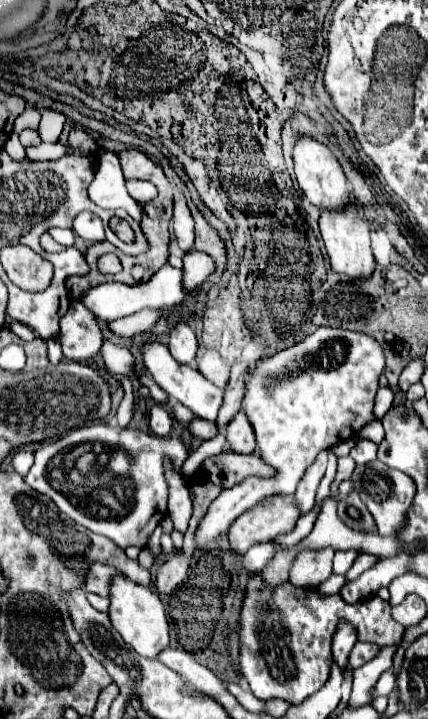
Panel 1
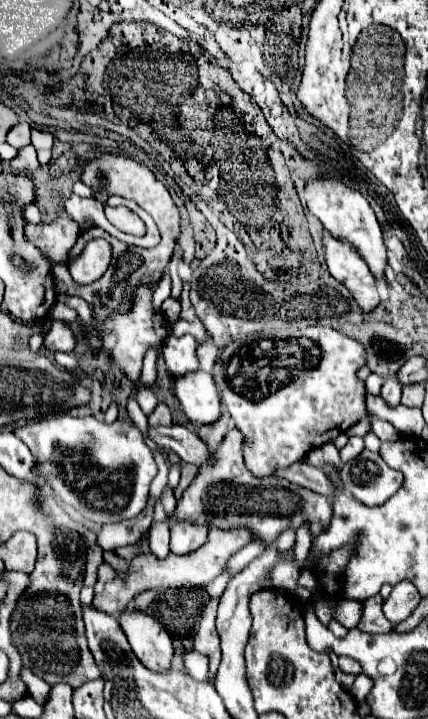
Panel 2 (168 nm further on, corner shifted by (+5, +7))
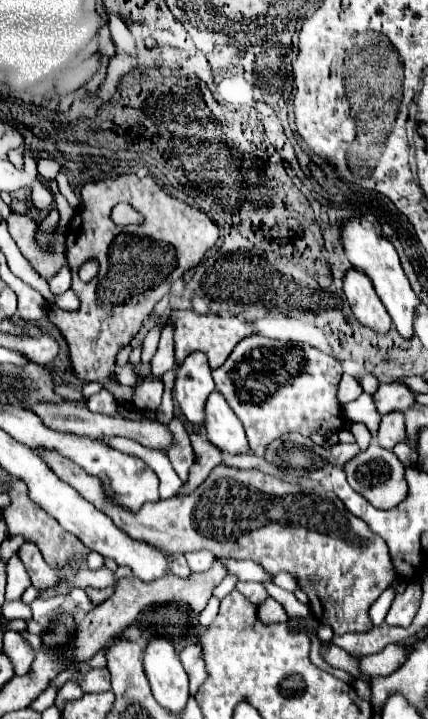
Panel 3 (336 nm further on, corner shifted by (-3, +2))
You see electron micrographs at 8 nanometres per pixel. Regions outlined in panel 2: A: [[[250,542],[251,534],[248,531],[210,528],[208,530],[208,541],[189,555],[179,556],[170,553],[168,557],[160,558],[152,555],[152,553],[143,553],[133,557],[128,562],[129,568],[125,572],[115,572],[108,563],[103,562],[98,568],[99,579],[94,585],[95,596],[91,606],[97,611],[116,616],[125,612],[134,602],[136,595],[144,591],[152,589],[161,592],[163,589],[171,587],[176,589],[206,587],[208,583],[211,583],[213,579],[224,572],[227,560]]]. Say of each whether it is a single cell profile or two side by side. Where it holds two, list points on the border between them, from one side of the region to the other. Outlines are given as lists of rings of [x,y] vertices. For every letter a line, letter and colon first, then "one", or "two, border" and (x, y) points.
A: one

